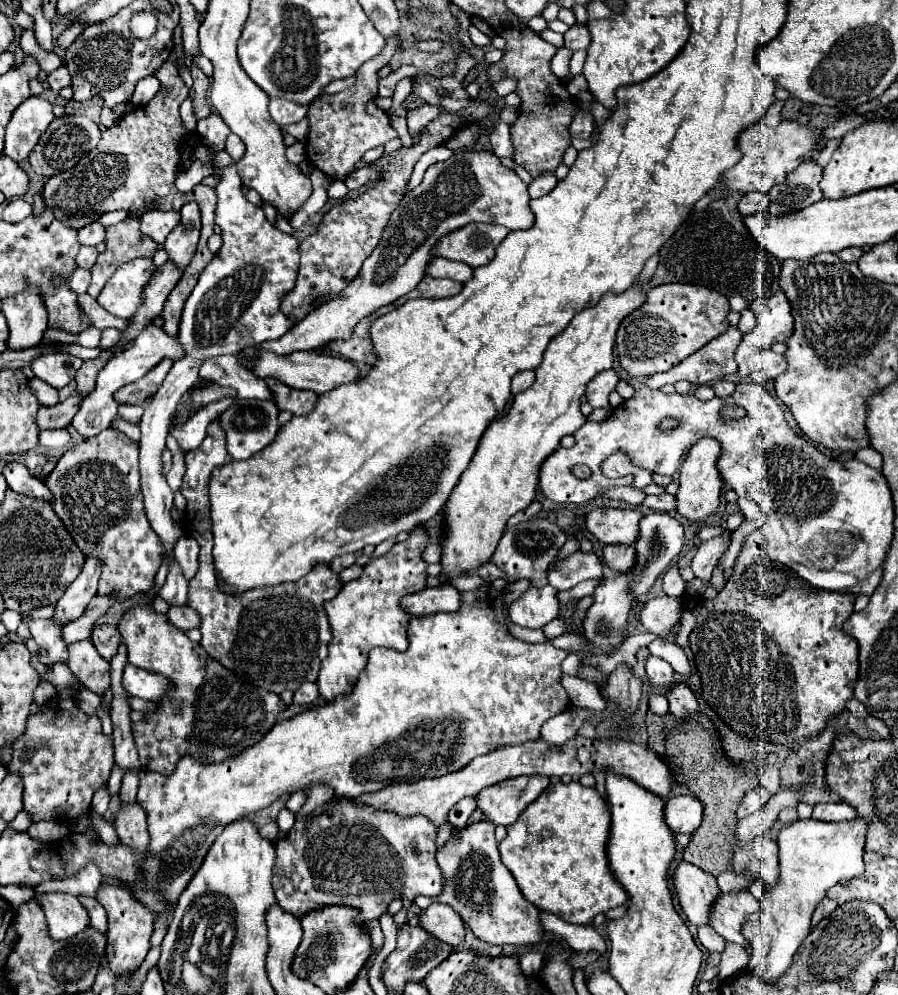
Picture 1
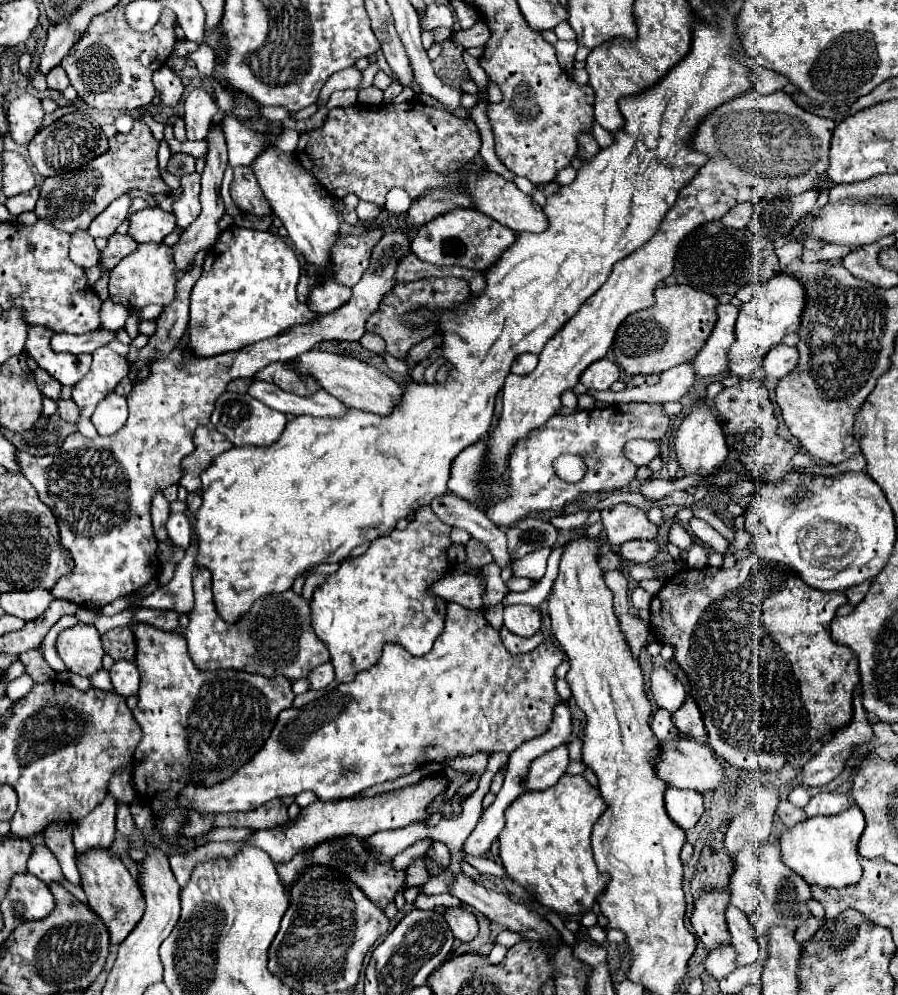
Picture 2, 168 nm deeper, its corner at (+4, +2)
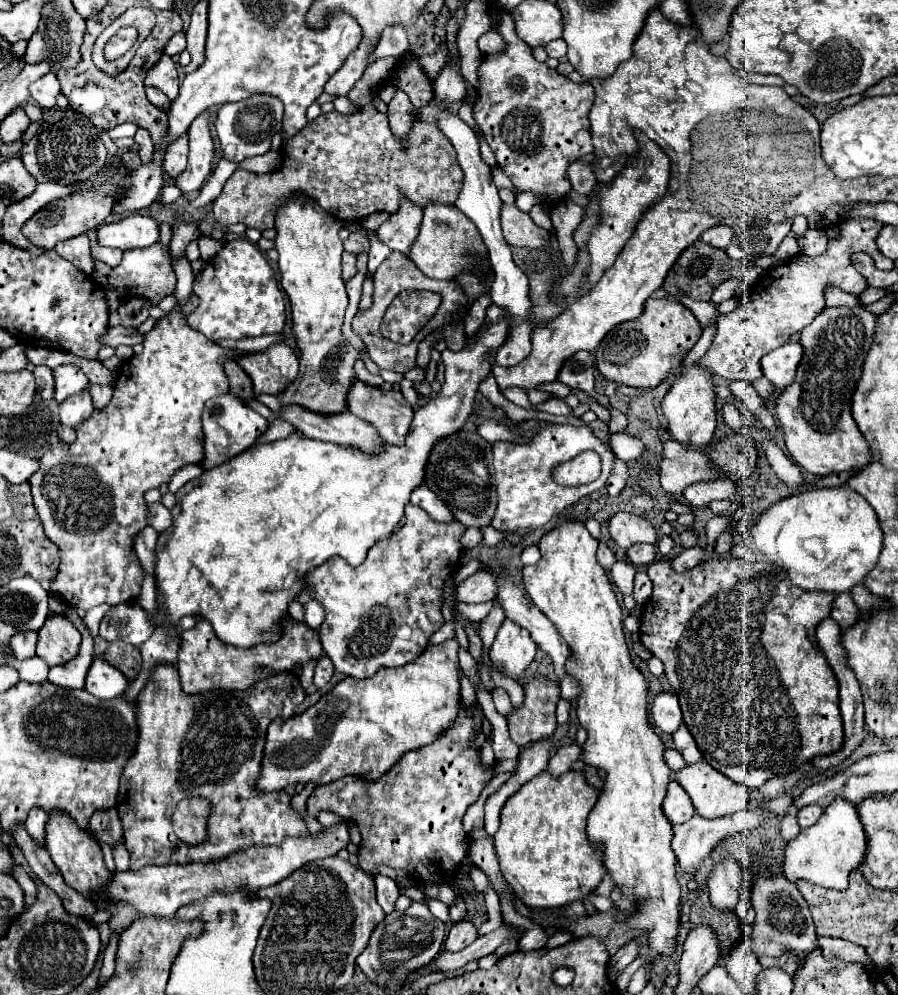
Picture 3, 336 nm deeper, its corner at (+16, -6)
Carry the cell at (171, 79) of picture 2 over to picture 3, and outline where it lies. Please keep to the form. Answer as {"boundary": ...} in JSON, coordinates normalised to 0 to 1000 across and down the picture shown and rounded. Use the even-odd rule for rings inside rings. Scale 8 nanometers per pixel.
{"boundary":[[[163,87],[163,95],[165,95],[165,102],[167,102],[169,106],[174,106],[174,108],[180,110],[180,112],[187,112],[189,102],[187,102],[187,97],[185,97],[178,89],[174,89],[174,87]]]}

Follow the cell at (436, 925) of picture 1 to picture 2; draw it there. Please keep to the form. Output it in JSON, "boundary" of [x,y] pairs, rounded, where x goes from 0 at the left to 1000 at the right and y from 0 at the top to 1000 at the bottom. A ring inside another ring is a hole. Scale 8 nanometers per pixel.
{"boundary":[[[497,912],[494,914],[494,926],[499,928],[506,942],[514,948],[526,946],[532,938],[532,926],[530,926],[528,918],[517,914],[517,912]]]}

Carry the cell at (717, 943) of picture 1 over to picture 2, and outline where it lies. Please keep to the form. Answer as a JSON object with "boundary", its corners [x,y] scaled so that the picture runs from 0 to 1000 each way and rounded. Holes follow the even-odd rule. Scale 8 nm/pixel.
{"boundary":[[[815,950],[811,952],[797,952],[797,956],[791,956],[788,958],[788,964],[786,964],[786,976],[795,982],[795,984],[804,984],[808,982],[811,978],[815,978],[815,974],[820,972],[817,970],[817,964],[820,964],[820,956]]]}

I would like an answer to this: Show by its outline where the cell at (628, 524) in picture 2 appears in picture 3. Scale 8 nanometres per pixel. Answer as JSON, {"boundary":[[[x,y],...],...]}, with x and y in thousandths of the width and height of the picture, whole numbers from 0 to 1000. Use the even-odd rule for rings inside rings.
{"boundary":[[[686,516],[679,520],[677,528],[682,544],[693,552],[704,550],[706,546],[731,546],[733,542],[731,532],[715,518]]]}

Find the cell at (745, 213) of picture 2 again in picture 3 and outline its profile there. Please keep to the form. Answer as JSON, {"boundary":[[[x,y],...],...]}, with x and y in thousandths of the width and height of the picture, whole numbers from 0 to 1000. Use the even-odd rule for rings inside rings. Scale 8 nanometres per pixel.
{"boundary":[[[797,226],[797,228],[791,228],[788,232],[784,232],[780,236],[780,240],[786,244],[786,246],[793,246],[793,248],[800,248],[800,250],[808,250],[815,242],[815,236],[817,232],[808,226]]]}

